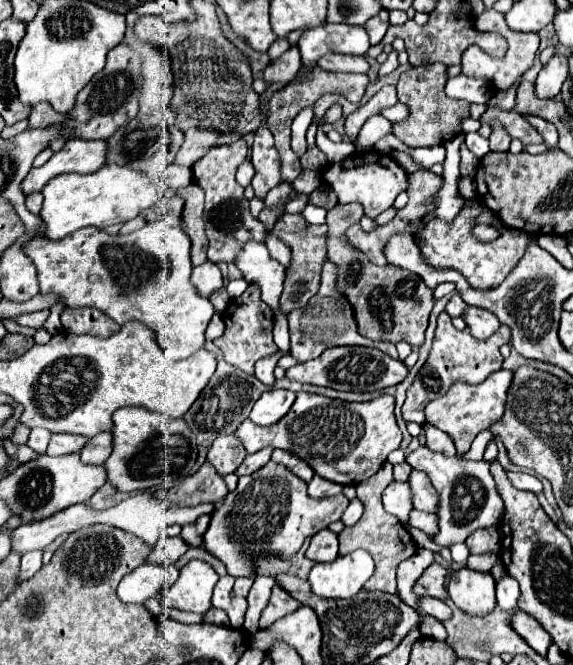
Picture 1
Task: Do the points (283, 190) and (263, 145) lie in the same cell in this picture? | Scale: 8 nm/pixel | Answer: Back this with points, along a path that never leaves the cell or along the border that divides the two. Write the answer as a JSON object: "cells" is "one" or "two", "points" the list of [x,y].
{"cells":"two","points":[[264,200],[264,198],[267,196],[267,193],[273,187],[280,185],[282,182]]}

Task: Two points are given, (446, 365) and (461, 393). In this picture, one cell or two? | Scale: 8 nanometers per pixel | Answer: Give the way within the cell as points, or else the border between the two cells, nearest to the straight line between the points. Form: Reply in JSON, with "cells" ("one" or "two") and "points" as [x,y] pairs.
{"cells":"two","points":[[425,410],[431,401],[442,397],[444,392],[447,392],[455,383],[461,382],[476,385],[482,383],[491,373],[495,372]]}

